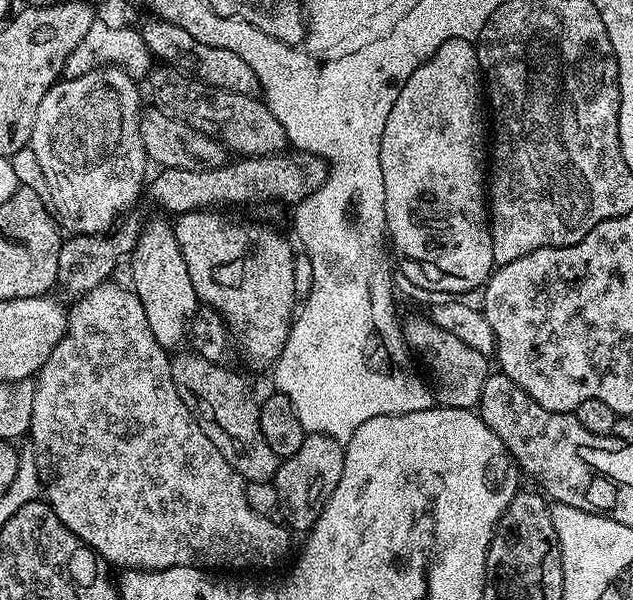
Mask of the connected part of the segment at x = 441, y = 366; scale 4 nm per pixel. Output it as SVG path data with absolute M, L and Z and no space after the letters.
M433 317L405 319L402 334L406 337L406 345L416 355L417 361L427 366L434 373L432 389L435 399L443 406L469 410L477 407L480 396L484 392L484 384L492 373L487 355L476 352L476 348L468 348L464 340L452 336L452 332L444 332L434 323Z

